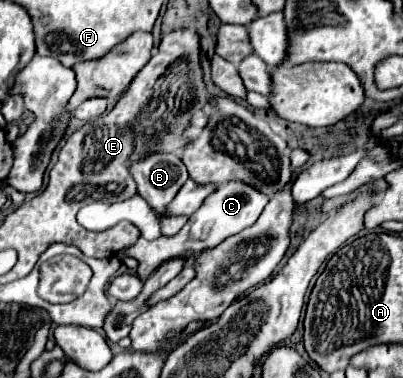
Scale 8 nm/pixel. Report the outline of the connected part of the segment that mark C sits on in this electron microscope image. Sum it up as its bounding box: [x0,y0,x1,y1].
[116,179,269,281]

